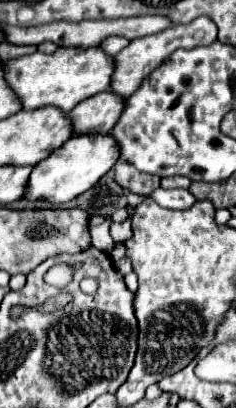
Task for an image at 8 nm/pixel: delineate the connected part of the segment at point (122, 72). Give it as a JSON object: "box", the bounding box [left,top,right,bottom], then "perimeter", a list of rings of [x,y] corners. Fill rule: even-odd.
{"box":[111,17,217,97],"perimeter":[[[197,17],[195,21],[187,23],[187,25],[175,25],[169,27],[161,33],[155,35],[147,35],[147,37],[139,37],[133,39],[125,49],[121,49],[115,57],[113,57],[113,75],[111,75],[111,91],[119,93],[119,97],[129,97],[139,85],[141,81],[155,69],[159,67],[175,49],[191,49],[195,45],[209,45],[211,41],[217,39],[217,25],[209,19],[209,17]]]}

